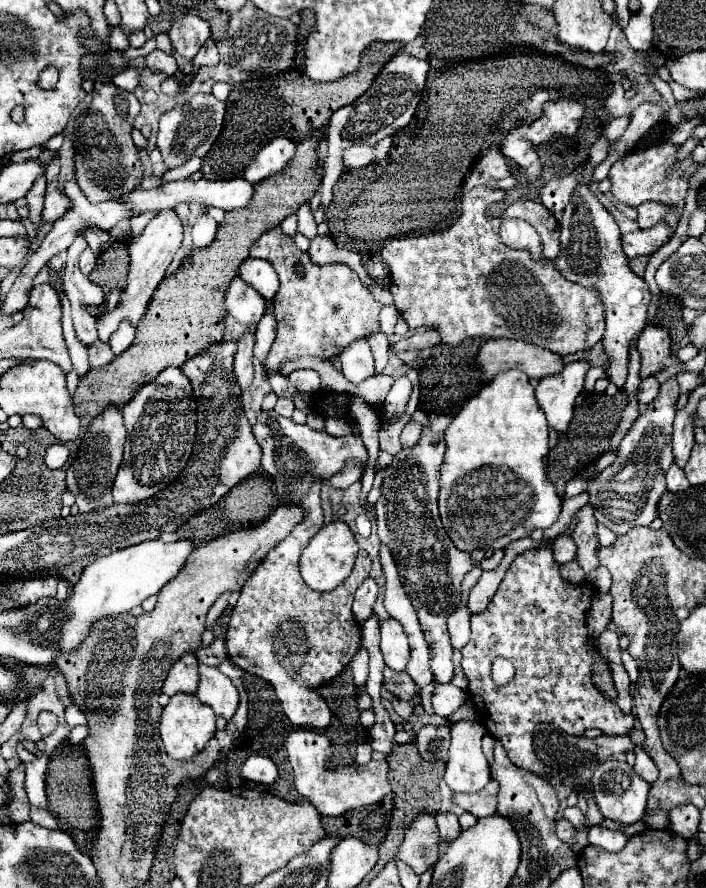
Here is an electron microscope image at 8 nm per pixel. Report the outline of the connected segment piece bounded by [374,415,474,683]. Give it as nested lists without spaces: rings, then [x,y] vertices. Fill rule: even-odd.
[[[430,415],[430,423],[432,427],[424,427],[420,443],[400,451],[382,471],[382,497],[378,499],[374,513],[378,523],[378,537],[382,545],[392,551],[404,591],[418,611],[424,637],[430,645],[430,667],[434,679],[436,683],[450,683],[454,667],[446,619],[460,607],[460,583],[474,563],[470,553],[454,547],[438,513],[438,481],[444,459],[442,435],[450,423],[450,417]]]

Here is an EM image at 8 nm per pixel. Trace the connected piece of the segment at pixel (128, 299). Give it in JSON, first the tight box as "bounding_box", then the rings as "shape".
{"bounding_box":[98,209,182,341],"shape":[[[162,209],[156,213],[156,217],[146,225],[144,233],[140,237],[130,239],[130,271],[128,271],[128,287],[122,291],[120,307],[116,307],[108,315],[98,317],[98,339],[108,341],[110,335],[118,329],[122,319],[128,319],[132,325],[138,325],[142,319],[148,299],[152,297],[152,291],[158,287],[158,283],[164,277],[166,267],[172,263],[174,255],[178,253],[182,245],[182,221],[174,209]]]}

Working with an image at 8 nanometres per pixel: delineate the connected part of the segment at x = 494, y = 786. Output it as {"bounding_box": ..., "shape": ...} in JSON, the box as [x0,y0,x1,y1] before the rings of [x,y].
{"bounding_box":[454,781,498,817],"shape":[[[490,781],[488,787],[482,793],[476,795],[460,795],[454,793],[454,801],[468,813],[476,815],[476,817],[486,817],[498,811],[498,803],[496,803],[496,795],[498,795],[498,783]]]}

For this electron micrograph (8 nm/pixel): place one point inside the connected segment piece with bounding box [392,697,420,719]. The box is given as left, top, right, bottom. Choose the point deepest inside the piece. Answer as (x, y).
(405, 710)

